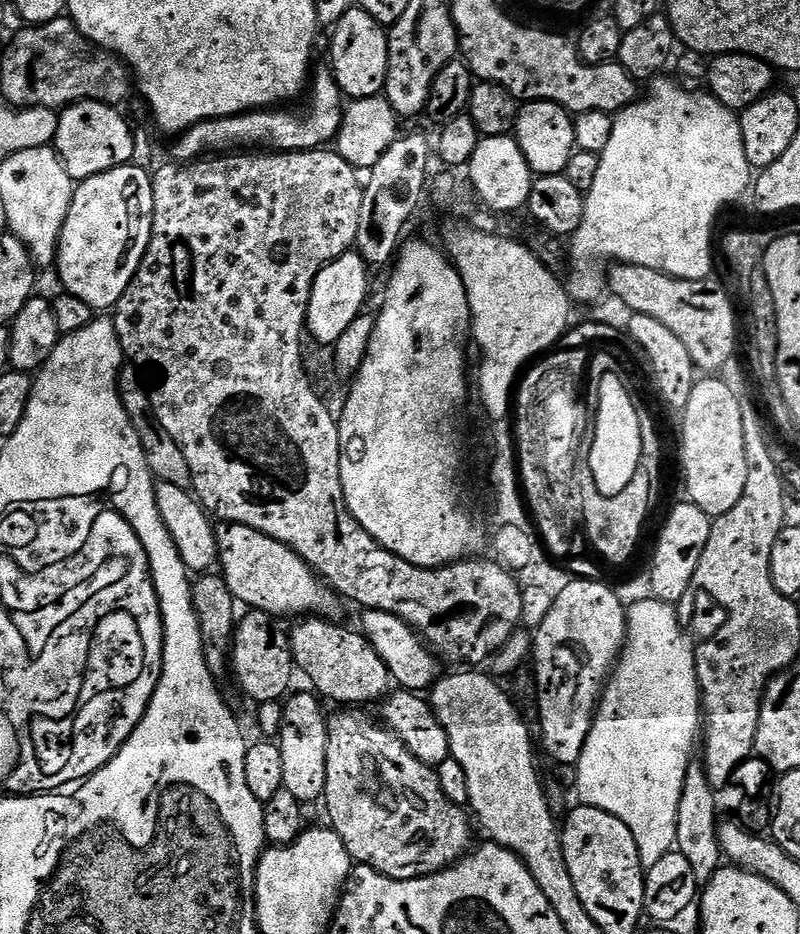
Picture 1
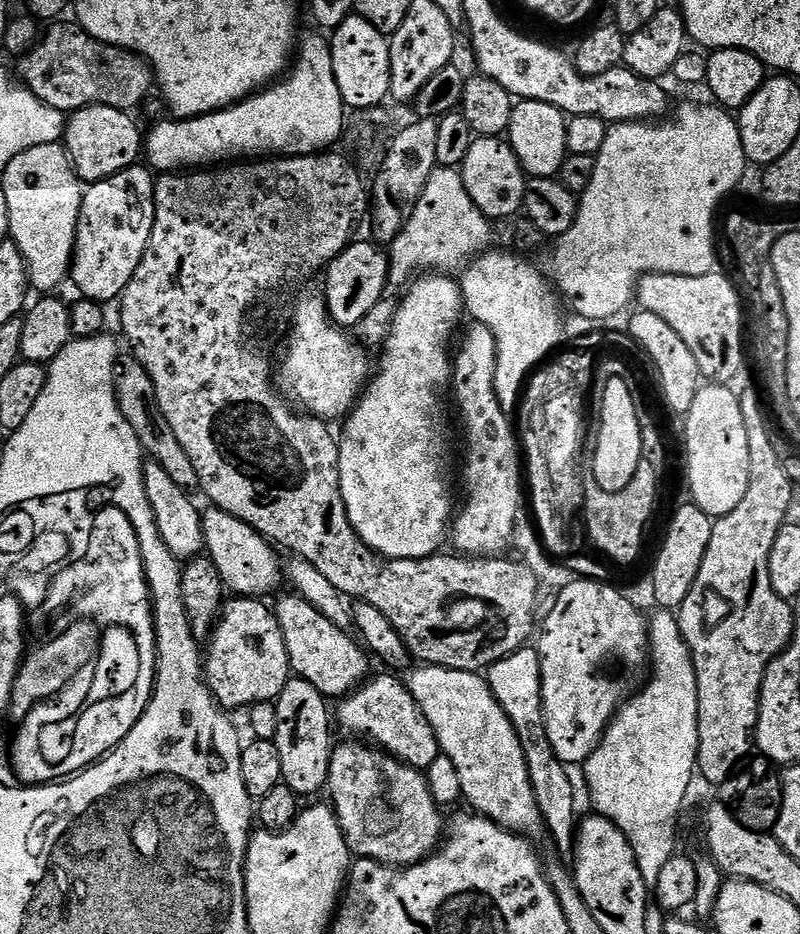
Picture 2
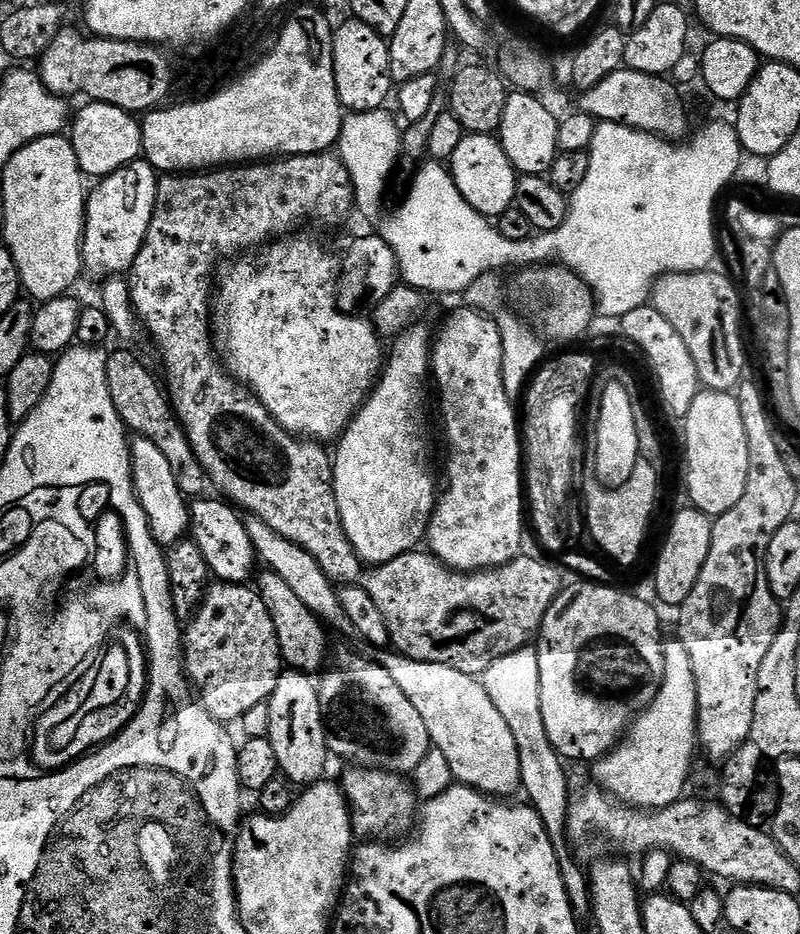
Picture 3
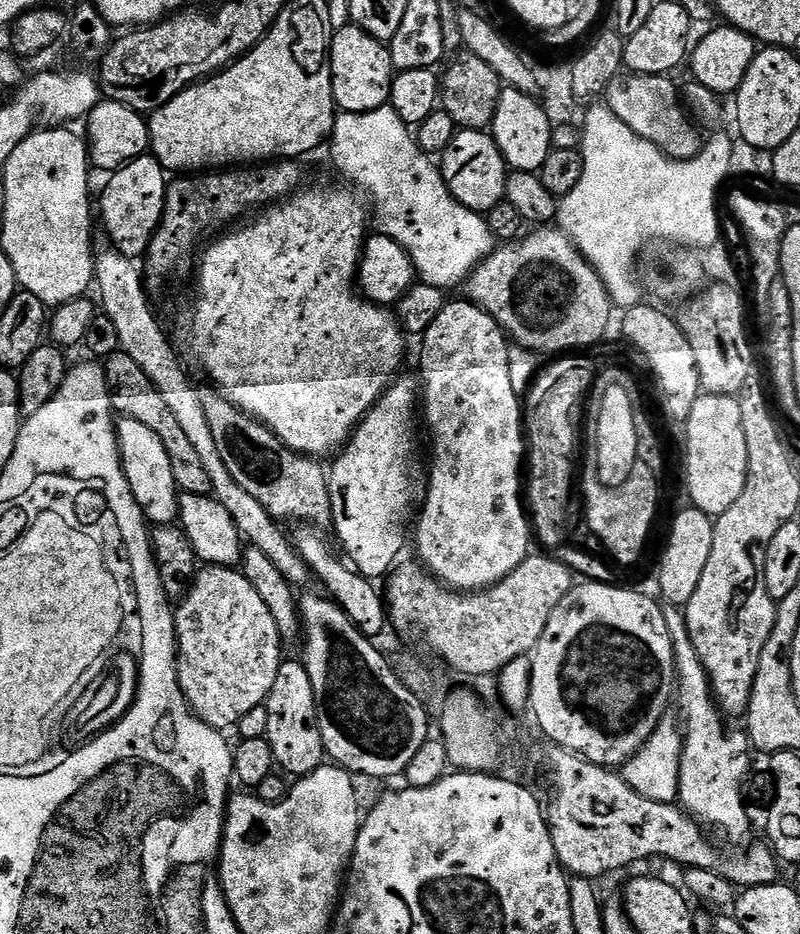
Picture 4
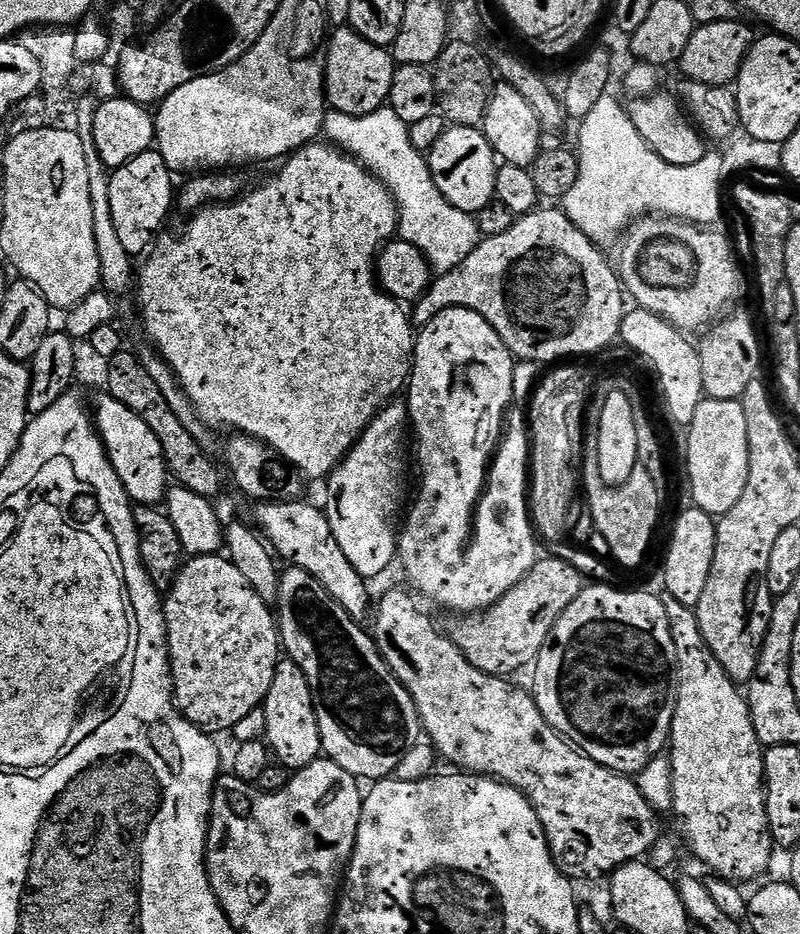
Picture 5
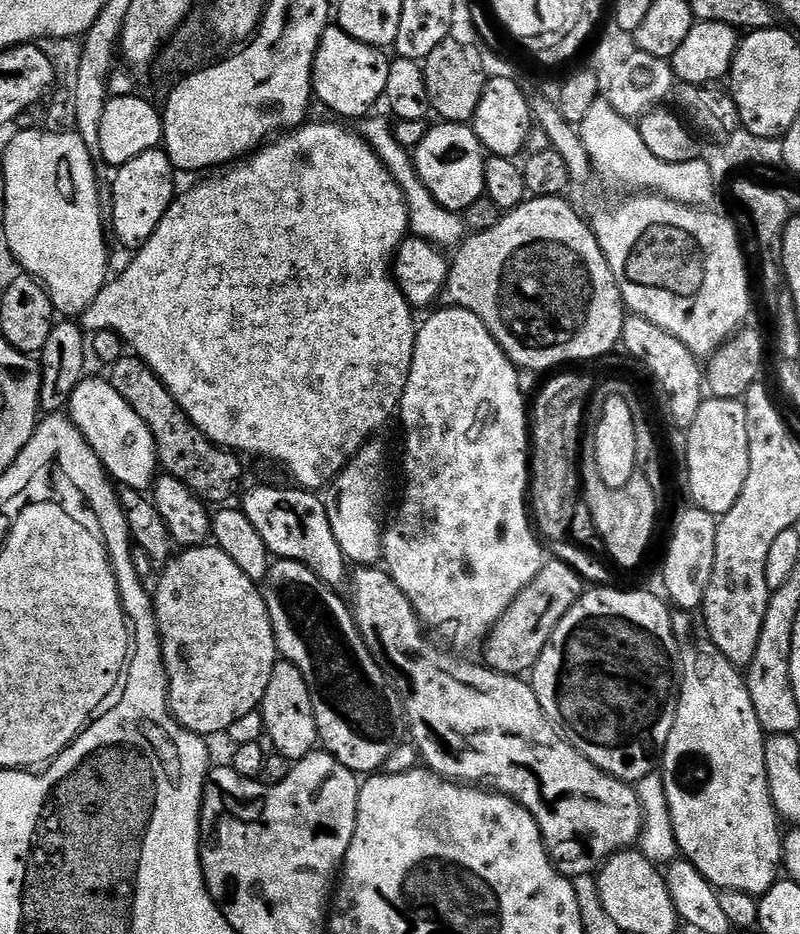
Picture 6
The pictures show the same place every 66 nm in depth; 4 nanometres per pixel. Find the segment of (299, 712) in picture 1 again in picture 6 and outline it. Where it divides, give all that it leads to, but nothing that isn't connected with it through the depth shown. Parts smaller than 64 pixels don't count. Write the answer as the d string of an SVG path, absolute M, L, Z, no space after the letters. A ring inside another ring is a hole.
M283 658L277 659L274 670L270 674L270 686L266 686L266 694L259 711L264 716L267 743L269 740L275 751L294 762L317 751L320 735L314 718L314 702L310 698L306 678L302 678L302 670L298 670L298 666Z

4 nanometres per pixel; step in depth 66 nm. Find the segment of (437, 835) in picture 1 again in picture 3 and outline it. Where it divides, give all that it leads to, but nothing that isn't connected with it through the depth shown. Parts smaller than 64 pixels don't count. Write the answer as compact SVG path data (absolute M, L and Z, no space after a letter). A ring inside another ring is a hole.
M352 766L347 770L340 784L344 797L348 800L348 808L352 812L353 833L357 837L364 836L360 838L371 838L376 842L385 838L403 837L400 835L408 827L413 827L418 816L418 797L411 783L403 775L384 769Z

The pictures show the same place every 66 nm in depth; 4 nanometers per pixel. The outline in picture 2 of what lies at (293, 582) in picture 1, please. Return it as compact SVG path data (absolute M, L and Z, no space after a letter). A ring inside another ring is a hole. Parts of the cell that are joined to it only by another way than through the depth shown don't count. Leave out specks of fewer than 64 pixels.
M208 506L203 509L202 515L206 554L212 559L214 566L218 566L218 574L222 574L225 589L240 598L268 598L268 595L279 586L280 578L282 582L282 560L276 557L277 549L263 536L259 536L249 524L226 514L226 510Z

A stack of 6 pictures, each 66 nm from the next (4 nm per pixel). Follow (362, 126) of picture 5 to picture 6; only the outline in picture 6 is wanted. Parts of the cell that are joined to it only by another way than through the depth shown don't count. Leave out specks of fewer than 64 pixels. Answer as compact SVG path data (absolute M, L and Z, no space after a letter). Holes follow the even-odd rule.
M368 118L363 121L365 124L364 128L362 127L362 135L371 144L380 161L387 166L393 178L398 182L398 186L404 192L408 203L408 226L411 235L421 236L423 240L429 240L444 250L459 245L466 236L463 219L457 213L443 208L434 198L434 194L430 194L428 187L421 182L420 175L416 173L413 153L398 142L393 125L391 123L388 125L384 120L372 119Z

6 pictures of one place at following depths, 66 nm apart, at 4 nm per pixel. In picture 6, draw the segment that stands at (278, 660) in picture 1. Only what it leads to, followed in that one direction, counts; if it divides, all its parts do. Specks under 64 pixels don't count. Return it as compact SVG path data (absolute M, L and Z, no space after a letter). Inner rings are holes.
M215 546L177 551L159 572L154 603L156 624L160 628L160 649L168 675L168 711L183 728L202 737L227 733L238 718L259 709L278 659L264 593L257 581L238 570L238 562L234 562L230 554Z

